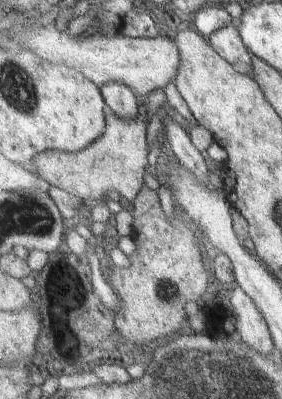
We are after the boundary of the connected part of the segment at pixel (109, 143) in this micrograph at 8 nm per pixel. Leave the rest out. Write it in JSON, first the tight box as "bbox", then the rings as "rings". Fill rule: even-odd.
{"bbox":[32,110,147,204],"rings":[[[108,110],[105,134],[100,139],[95,140],[88,148],[73,153],[63,150],[41,152],[32,163],[36,165],[37,174],[51,186],[80,191],[82,197],[89,204],[103,203],[109,198],[109,192],[115,192],[135,203],[145,184],[143,176],[147,174],[147,125],[143,118],[121,118],[121,116]]]}

